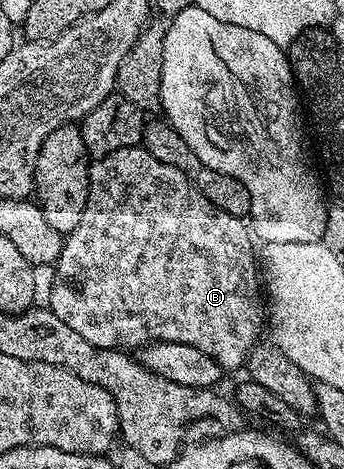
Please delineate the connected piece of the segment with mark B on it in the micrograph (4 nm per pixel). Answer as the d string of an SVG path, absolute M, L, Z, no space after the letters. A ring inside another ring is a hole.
M139 145L139 146L128 146L128 147L127 147L127 148L119 148L119 149L118 149L118 150L116 150L116 151L115 151L115 152L111 152L111 153L110 153L110 154L108 154L108 156L106 156L106 158L98 158L98 159L96 159L96 161L94 161L94 162L93 162L93 163L92 163L92 165L90 165L90 168L89 168L89 199L88 199L88 200L87 200L87 204L86 204L86 205L85 205L85 211L84 211L84 212L83 212L83 220L82 220L82 221L81 221L81 222L80 222L80 223L79 223L79 224L75 224L75 228L74 228L74 229L73 229L73 230L72 230L72 231L71 231L71 232L70 232L70 233L69 233L69 235L67 235L67 237L66 237L66 238L65 238L65 239L64 239L64 246L63 246L63 248L62 248L62 252L61 252L61 255L59 255L59 257L58 257L58 258L57 258L57 261L56 261L56 263L55 263L55 269L56 269L56 274L55 274L55 276L54 276L54 288L53 288L53 289L52 289L52 291L51 291L51 302L50 302L50 306L49 306L49 309L51 309L51 310L53 310L53 312L54 312L54 314L55 314L55 316L59 316L59 319L60 319L60 320L63 320L63 322L64 322L64 324L67 324L67 325L68 325L68 327L70 327L70 328L71 328L71 329L72 329L72 331L76 331L76 332L79 332L79 335L81 335L81 336L83 336L83 338L84 338L84 339L86 339L86 340L89 340L89 341L90 341L90 342L91 342L91 344L95 344L95 345L96 345L96 346L98 346L98 347L99 347L99 348L107 348L107 349L108 349L108 350L115 350L115 349L118 349L118 348L130 348L130 347L129 347L129 346L134 346L134 348L140 348L140 347L142 347L142 346L148 346L148 345L149 345L149 343L150 343L150 342L178 342L178 343L179 343L179 344L191 344L191 348L199 348L199 352L207 352L207 356L211 356L211 360L215 360L215 361L216 361L216 362L218 362L218 364L220 364L220 366L221 366L221 369L222 369L222 371L225 371L225 372L229 372L229 370L237 370L237 369L239 369L239 368L240 368L240 366L241 366L241 369L242 369L242 367L244 367L244 366L245 366L245 365L246 365L246 363L248 363L248 361L249 361L249 353L251 353L251 352L252 352L252 350L253 350L253 348L254 348L254 346L256 346L256 345L257 345L257 343L258 343L258 341L259 341L259 339L260 339L260 338L261 338L261 337L262 337L262 334L263 334L263 327L264 327L264 326L265 326L265 325L266 325L266 322L267 322L267 315L266 315L266 303L265 303L265 302L264 302L264 301L263 301L263 283L262 283L262 279L261 279L261 278L260 278L260 277L259 277L259 258L258 258L258 255L257 255L257 254L256 254L256 253L255 253L255 246L254 246L254 250L253 250L253 242L254 242L254 243L255 243L255 238L254 238L254 235L253 235L253 234L252 234L252 233L251 233L251 230L250 230L250 227L249 227L249 226L248 226L248 225L247 225L247 222L246 222L246 219L243 219L243 218L236 218L236 217L235 217L235 216L231 216L231 215L230 215L230 214L228 214L228 213L227 213L227 212L223 212L223 211L222 211L222 210L220 210L220 209L219 209L219 208L215 208L215 204L211 204L211 200L207 200L207 199L206 199L206 198L204 198L204 196L203 196L203 195L201 195L201 193L200 193L200 192L198 192L198 191L197 191L197 190L196 190L196 188L194 188L194 186L193 186L193 185L192 185L192 184L191 184L191 180L190 180L190 179L189 179L189 178L188 178L188 177L187 177L187 176L183 176L183 172L179 172L179 168L171 168L171 164L163 164L163 160L155 160L155 156L151 156L151 152L147 152L147 151L146 151L146 150L145 150L145 148L144 148L144 146L142 146L142 145Z

